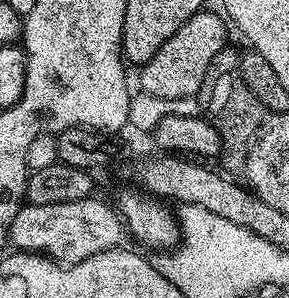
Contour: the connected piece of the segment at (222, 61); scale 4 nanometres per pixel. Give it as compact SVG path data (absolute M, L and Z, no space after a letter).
M226 46L221 48L219 53L215 54L215 58L211 60L204 74L204 80L201 83L200 90L197 95L198 107L200 108L202 117L212 125L213 129L220 136L224 151L244 153L257 133L263 119L263 109L261 104L255 98L254 94L245 84L240 74L238 66L238 53L231 50L232 47Z

